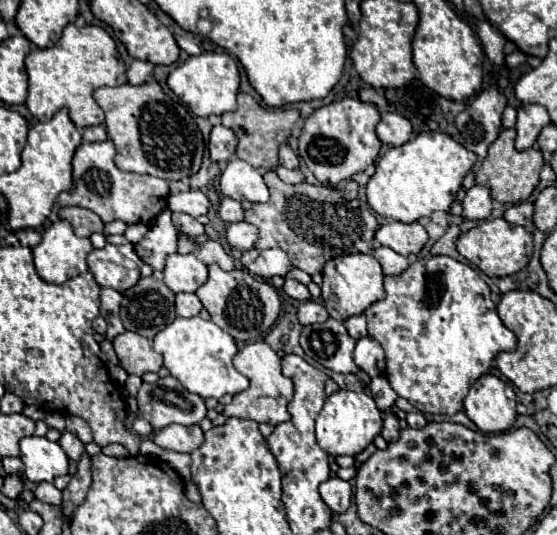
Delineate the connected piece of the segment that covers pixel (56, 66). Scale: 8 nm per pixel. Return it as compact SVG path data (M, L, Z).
M67 24L63 30L61 40L53 46L53 48L33 48L29 52L29 56L25 58L25 68L27 68L27 76L29 76L29 88L27 88L27 100L25 106L31 112L33 118L37 120L51 120L51 116L59 110L59 108L67 108L69 110L69 118L77 128L87 128L87 126L97 126L105 122L105 114L99 108L99 104L93 100L93 90L101 88L101 86L119 86L125 84L125 64L119 58L117 46L113 42L113 38L99 26L83 26L77 28L75 24Z

